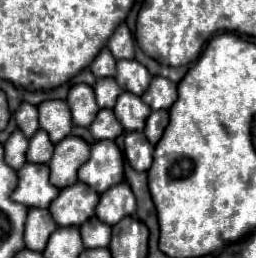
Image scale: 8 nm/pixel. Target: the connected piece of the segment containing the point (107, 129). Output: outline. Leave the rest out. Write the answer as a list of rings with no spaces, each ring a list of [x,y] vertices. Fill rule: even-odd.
[[[101,109],[93,121],[93,125],[89,127],[91,135],[95,141],[101,141],[101,139],[111,139],[115,141],[123,129],[121,129],[121,123],[115,119],[113,111],[111,109]]]

